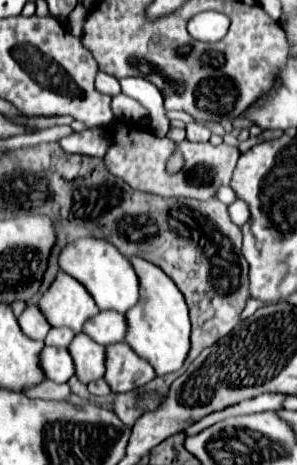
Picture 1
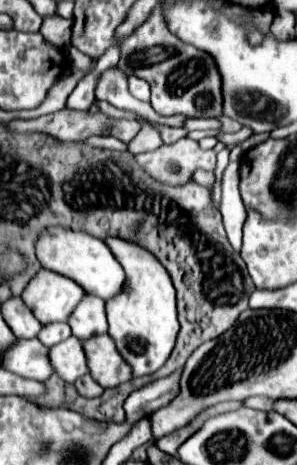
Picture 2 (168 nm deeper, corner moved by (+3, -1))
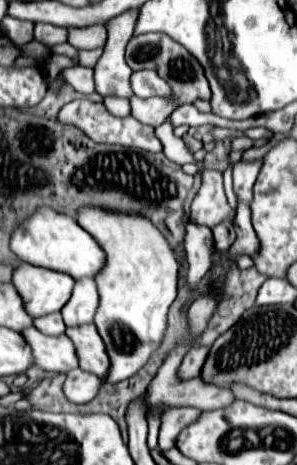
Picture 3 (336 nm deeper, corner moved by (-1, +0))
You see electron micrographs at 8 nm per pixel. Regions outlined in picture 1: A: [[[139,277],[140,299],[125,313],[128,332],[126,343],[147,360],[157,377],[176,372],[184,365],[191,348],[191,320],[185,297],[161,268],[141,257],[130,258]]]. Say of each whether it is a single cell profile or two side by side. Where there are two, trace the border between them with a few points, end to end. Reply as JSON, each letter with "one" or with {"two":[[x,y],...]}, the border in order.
{"A":"one"}

